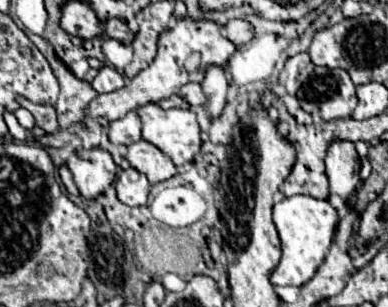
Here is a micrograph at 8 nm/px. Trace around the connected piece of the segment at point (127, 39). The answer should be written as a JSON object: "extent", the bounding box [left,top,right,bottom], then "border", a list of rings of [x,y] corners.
{"extent":[104,19,136,43],"border":[[[110,19],[110,21],[106,21],[106,23],[104,23],[104,31],[106,31],[110,37],[114,37],[114,39],[118,39],[118,41],[122,41],[122,43],[132,43],[134,37],[136,37],[136,35],[128,29],[126,21],[122,21],[122,19]]]}

